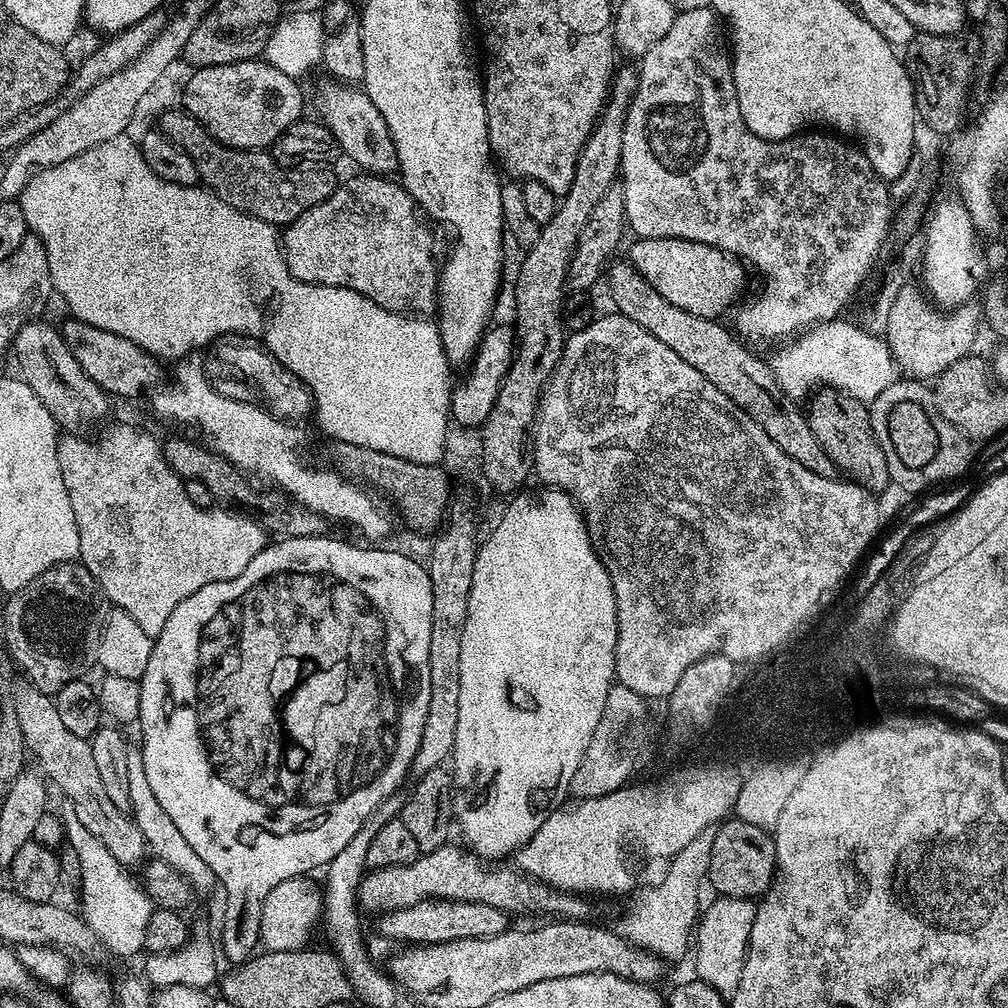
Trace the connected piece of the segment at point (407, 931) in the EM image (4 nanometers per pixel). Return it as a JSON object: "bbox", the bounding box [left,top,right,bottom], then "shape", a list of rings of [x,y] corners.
{"bbox":[375,900,509,945],"shape":[[[423,900],[402,910],[379,913],[375,931],[390,942],[404,940],[405,945],[441,944],[462,938],[490,938],[494,934],[509,931],[509,917],[502,910],[482,902],[465,900]]]}

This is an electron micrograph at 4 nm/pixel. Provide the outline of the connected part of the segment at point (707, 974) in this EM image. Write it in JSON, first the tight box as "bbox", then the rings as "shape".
{"bbox":[695,895,756,998],"shape":[[[717,895],[715,899],[716,901],[708,909],[706,907],[703,909],[695,926],[695,975],[702,982],[714,986],[714,990],[718,990],[721,996],[731,998],[736,995],[742,978],[742,966],[748,953],[750,926],[754,926],[756,904],[752,900],[743,900],[733,896]]]}

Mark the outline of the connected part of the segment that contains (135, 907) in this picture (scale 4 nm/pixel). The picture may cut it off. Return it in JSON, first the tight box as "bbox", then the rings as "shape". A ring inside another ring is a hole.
{"bbox":[66,823,154,958],"shape":[[[77,823],[72,828],[66,828],[66,838],[68,844],[72,846],[78,868],[80,870],[80,890],[82,898],[81,915],[87,921],[91,930],[99,937],[101,945],[118,955],[126,958],[134,955],[138,950],[144,948],[146,926],[154,911],[151,897],[144,891],[143,887],[136,885],[128,878],[124,870],[111,866],[109,861],[94,843],[89,831],[84,826]],[[92,872],[98,872],[92,876]],[[102,880],[102,886],[100,886]]]}

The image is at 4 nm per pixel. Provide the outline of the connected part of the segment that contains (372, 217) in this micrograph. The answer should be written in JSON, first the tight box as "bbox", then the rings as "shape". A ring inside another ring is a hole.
{"bbox":[282,174,438,314],"shape":[[[380,174],[359,175],[350,177],[348,184],[341,183],[334,190],[334,194],[330,194],[330,198],[326,198],[326,202],[306,210],[306,214],[302,214],[283,229],[282,247],[286,266],[290,270],[290,274],[294,274],[294,278],[307,284],[329,284],[335,288],[349,288],[355,292],[361,292],[364,296],[369,296],[373,304],[382,306],[391,312],[428,314],[428,311],[431,308],[433,311],[438,304],[438,260],[436,264],[436,252],[432,249],[432,232],[424,225],[426,223],[425,217],[418,211],[416,201],[408,195],[403,183],[397,182],[395,179],[392,181],[392,178],[385,178]]]}

